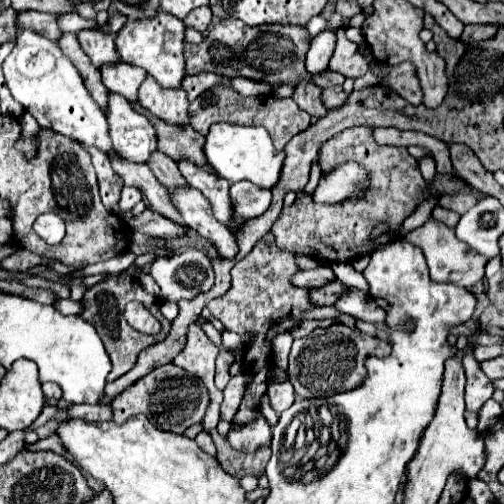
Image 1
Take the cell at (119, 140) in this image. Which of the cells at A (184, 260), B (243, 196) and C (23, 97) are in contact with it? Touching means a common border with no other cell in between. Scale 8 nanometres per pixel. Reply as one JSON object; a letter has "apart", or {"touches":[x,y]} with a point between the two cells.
{"A":"apart","B":"apart","C":{"touches":[109,134]}}

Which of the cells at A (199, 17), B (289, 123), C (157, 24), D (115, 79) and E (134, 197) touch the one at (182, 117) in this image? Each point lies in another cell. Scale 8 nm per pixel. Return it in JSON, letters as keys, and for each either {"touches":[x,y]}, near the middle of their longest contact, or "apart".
{"A":"apart","B":{"touches":[189,114]},"C":{"touches":[161,85]},"D":{"touches":[139,88]},"E":"apart"}

